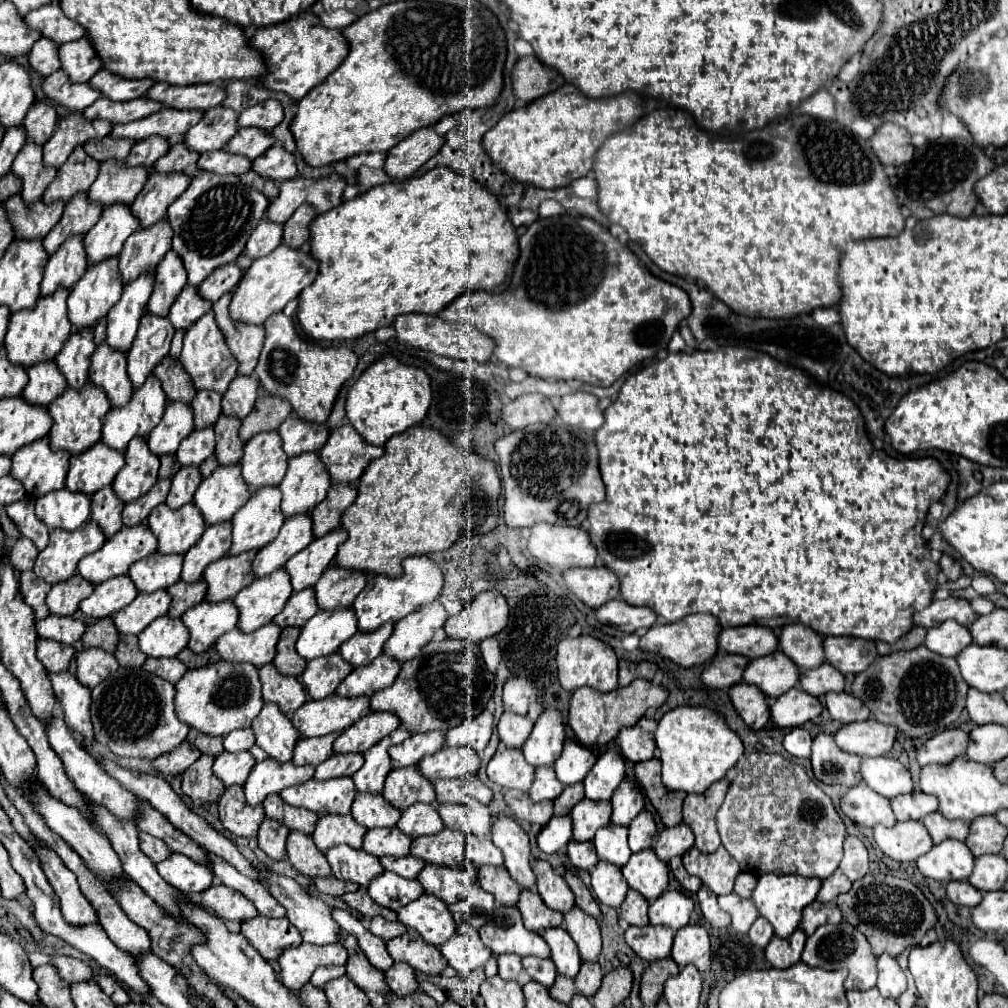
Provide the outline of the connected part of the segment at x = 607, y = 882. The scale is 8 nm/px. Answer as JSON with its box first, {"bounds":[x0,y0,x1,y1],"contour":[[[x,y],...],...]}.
{"bounds":[590,861,628,907],"contour":[[[598,861],[590,873],[592,873],[592,889],[600,899],[600,903],[608,907],[620,907],[628,893],[628,883],[622,877],[620,869],[616,865],[610,865],[608,861]]]}

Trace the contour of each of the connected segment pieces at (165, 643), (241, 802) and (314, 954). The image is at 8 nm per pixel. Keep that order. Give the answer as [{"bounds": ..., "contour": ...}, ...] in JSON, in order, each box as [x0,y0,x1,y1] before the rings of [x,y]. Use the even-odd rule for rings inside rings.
[{"bounds":[140,617,188,657],"contour":[[[158,617],[158,621],[152,621],[140,635],[140,649],[148,657],[176,657],[188,641],[186,625],[182,625],[182,619],[178,617]]]},{"bounds":[218,785,266,837],"contour":[[[242,785],[226,787],[224,795],[218,801],[218,813],[220,813],[222,825],[230,833],[242,835],[242,837],[256,837],[258,827],[266,817],[262,805],[256,805],[256,807],[246,805]]]},{"bounds":[278,943,348,989],"contour":[[[300,943],[298,947],[284,949],[278,957],[280,979],[288,989],[302,989],[316,967],[320,965],[344,965],[348,953],[340,943],[334,945],[308,945]]]}]

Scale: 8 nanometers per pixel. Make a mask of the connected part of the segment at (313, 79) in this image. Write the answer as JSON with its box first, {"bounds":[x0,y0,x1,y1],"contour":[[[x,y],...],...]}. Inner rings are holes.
{"bounds":[250,11,348,101],"contour":[[[312,11],[300,13],[290,21],[282,21],[282,25],[258,29],[250,45],[264,55],[264,61],[270,67],[262,85],[272,91],[284,91],[294,101],[300,101],[314,85],[322,83],[322,79],[348,55],[348,41],[342,37],[342,29],[328,29],[320,25],[318,15]]]}

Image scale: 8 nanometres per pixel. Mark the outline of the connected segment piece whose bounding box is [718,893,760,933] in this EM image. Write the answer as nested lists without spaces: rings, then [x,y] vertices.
[[[736,893],[730,895],[720,895],[718,903],[722,905],[724,911],[728,911],[732,915],[732,927],[738,933],[748,933],[750,925],[754,923],[754,919],[760,915],[754,901],[752,899],[742,899]]]

